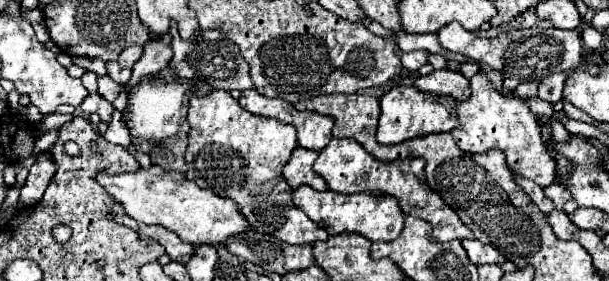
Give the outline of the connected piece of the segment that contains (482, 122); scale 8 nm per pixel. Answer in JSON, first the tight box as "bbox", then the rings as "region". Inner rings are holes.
{"bbox":[452,71,556,187],"region":[[[478,71],[472,79],[472,95],[468,101],[456,103],[460,125],[452,129],[452,135],[462,151],[482,153],[486,149],[500,149],[506,155],[506,163],[514,173],[520,173],[526,179],[532,179],[540,187],[548,187],[554,183],[556,161],[550,159],[550,153],[542,141],[540,125],[536,115],[528,109],[528,105],[516,97],[502,95],[484,71]]]}

